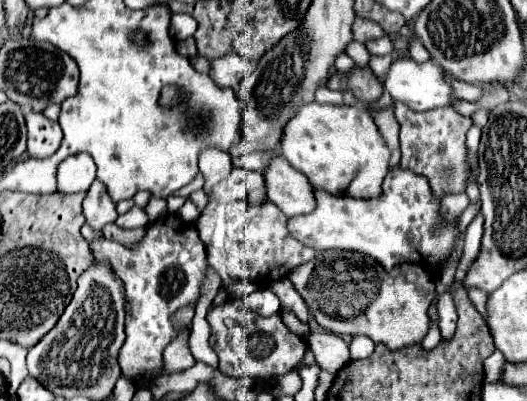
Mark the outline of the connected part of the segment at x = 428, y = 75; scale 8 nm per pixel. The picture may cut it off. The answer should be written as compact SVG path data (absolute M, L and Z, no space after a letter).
M412 58L394 60L394 64L388 70L384 86L392 94L392 100L400 100L412 110L432 110L432 108L440 108L440 106L450 106L450 102L454 100L452 88L444 82L442 68L438 64L434 64L432 60L428 60L424 64L418 64Z

